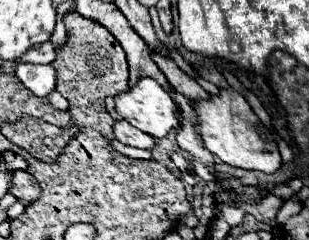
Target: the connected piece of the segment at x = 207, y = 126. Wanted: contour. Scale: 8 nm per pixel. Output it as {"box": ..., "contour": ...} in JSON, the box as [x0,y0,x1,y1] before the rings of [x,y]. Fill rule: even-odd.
{"box":[195,90,281,174],"contour":[[[221,90],[217,98],[201,100],[195,104],[197,112],[197,128],[203,138],[203,144],[209,152],[213,152],[221,162],[245,170],[258,170],[272,174],[281,166],[281,156],[277,150],[269,150],[261,136],[255,132],[255,124],[259,118],[249,108],[247,100],[235,90]]]}

